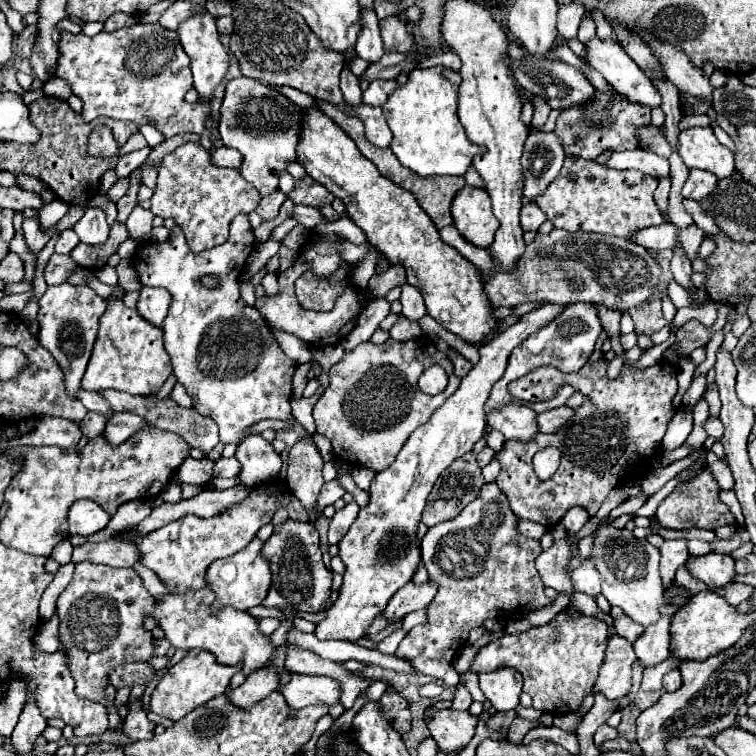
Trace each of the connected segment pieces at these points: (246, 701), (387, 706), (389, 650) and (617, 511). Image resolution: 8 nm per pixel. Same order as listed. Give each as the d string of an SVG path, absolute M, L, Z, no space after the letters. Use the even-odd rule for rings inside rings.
M252 672L252 676L248 676L242 686L238 686L236 690L228 690L226 698L230 700L232 706L240 710L250 710L274 690L276 690L276 672Z
M390 686L390 688L382 694L380 704L382 704L382 708L384 708L384 714L386 714L388 722L390 722L400 734L404 734L404 732L410 730L412 718L410 718L410 710L408 710L408 700L406 700L398 690L394 690L394 688Z
M396 630L396 632L392 632L388 638L384 638L382 642L378 642L378 650L380 650L382 654L394 655L402 638L404 638L404 632L402 632L402 630Z
M640 492L638 496L634 496L634 498L628 498L626 502L622 502L622 504L618 504L612 512L610 512L610 516L608 518L618 518L618 516L622 516L622 514L634 514L642 504L646 502L646 496Z

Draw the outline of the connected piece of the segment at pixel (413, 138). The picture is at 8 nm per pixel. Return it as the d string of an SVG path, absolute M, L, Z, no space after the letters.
M442 66L428 70L414 68L408 74L408 82L398 86L382 106L386 124L394 134L390 150L402 166L410 168L418 176L460 176L472 164L472 156L484 152L482 146L468 140L458 120L458 86L460 74L454 70L446 70Z

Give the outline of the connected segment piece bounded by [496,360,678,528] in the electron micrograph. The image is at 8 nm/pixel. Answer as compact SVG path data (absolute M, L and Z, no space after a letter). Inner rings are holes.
M598 360L596 364L586 364L580 372L568 376L546 366L514 380L508 390L518 402L544 402L552 398L560 386L570 384L576 390L584 390L584 404L576 408L576 414L560 432L540 434L528 444L506 440L504 448L498 452L496 458L502 468L496 484L508 496L512 512L518 518L544 524L546 528L558 524L574 506L584 506L590 516L594 516L608 492L622 480L624 466L634 452L642 454L644 460L654 458L660 452L660 440L674 416L672 398L678 392L676 372L678 370L672 368L672 364L662 360L644 370L624 366L616 380L608 380L606 360ZM546 446L560 448L562 462L560 470L548 482L540 482L533 470L532 456Z

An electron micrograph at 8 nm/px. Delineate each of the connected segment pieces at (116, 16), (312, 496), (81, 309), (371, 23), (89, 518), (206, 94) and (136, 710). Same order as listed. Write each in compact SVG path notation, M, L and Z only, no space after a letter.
M114 12L106 22L104 22L104 32L116 32L124 26L134 26L138 22L136 16L124 14L124 12Z
M312 438L298 440L288 452L286 486L306 508L310 522L320 514L316 512L316 496L324 484L322 456Z
M68 282L58 286L48 286L44 296L40 298L40 312L38 312L38 340L44 348L54 356L64 372L64 386L70 398L78 398L78 378L84 376L86 364L92 354L92 346L98 334L98 318L106 310L104 298L100 298L88 286L72 286Z
M362 10L364 28L356 42L356 54L366 62L378 62L384 56L384 42L378 28L378 18L372 10Z
M76 500L68 512L70 534L88 536L102 530L108 524L110 516L92 500Z
M210 14L204 16L194 16L192 20L186 20L184 24L180 24L178 28L178 38L180 44L184 48L184 52L190 56L190 70L194 76L194 88L202 98L212 98L216 86L222 82L230 58L228 52L224 50L224 46L218 40L218 30L216 30L216 20Z
M140 700L136 704L132 704L128 710L128 716L124 720L124 726L122 726L122 734L126 734L132 742L142 742L142 740L150 740L154 736L154 728L156 728L156 724L148 722L146 712L140 706Z

